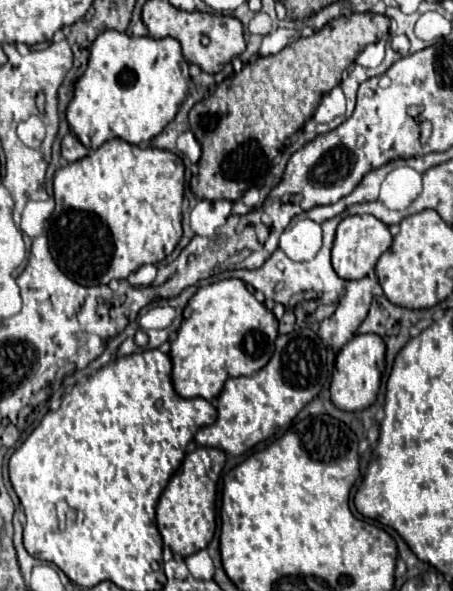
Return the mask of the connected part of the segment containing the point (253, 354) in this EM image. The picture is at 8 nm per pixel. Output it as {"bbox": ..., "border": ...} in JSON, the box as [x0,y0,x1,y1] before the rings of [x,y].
{"bbox":[172,280,278,400],"border":[[[220,280],[198,288],[182,312],[184,320],[172,340],[172,382],[182,398],[212,400],[232,376],[250,376],[264,368],[274,354],[278,320],[240,280]]]}

